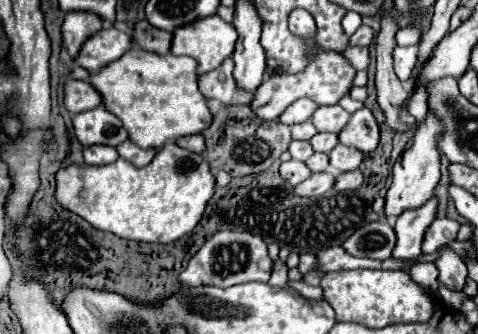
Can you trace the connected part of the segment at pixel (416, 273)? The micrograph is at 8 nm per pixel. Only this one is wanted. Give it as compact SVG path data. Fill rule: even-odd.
M419 263L411 267L408 272L412 279L424 287L430 295L441 299L437 289L439 272L434 263Z

